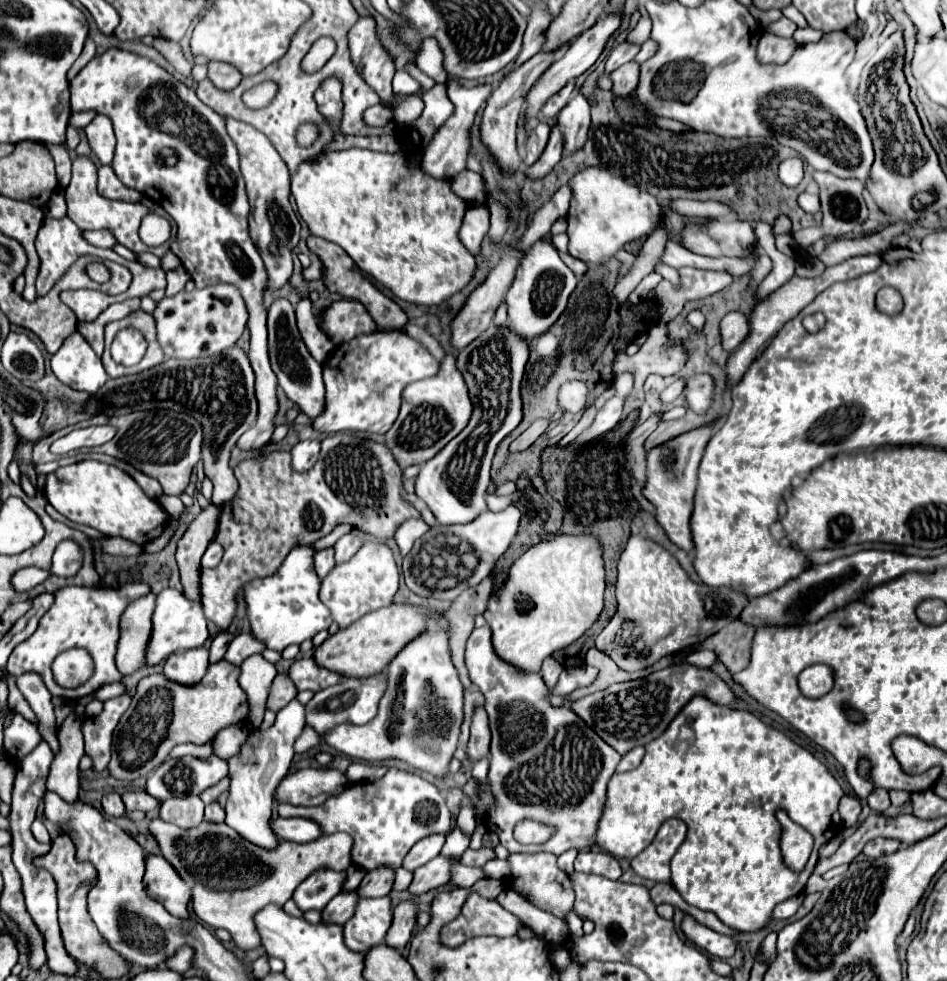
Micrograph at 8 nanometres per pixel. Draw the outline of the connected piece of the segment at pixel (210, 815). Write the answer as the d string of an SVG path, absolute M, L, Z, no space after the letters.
M211 802L209 806L205 806L205 818L211 822L223 822L225 820L225 810L219 802Z

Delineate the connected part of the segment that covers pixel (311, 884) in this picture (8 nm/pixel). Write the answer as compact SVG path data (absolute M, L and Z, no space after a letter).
M321 868L297 886L297 890L293 892L293 900L303 912L311 908L323 910L339 892L343 892L345 880L347 872L333 872L329 868Z

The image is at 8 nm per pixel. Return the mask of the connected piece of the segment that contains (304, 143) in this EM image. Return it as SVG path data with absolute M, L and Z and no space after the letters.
M305 123L299 127L296 140L301 147L310 147L318 138L319 130L313 123Z

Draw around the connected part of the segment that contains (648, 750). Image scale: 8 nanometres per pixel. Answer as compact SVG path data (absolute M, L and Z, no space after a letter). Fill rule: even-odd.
M691 698L691 702L687 702L687 706L683 710L679 710L679 714L673 718L673 722L667 726L667 730L651 740L647 746L645 746L645 756L641 760L641 764L631 770L631 772L625 772L625 774L613 774L613 778L609 780L609 786L607 786L607 806L603 806L603 814L601 814L601 820L599 820L599 830L595 832L595 846L599 846L603 852L615 856L615 858L625 858L625 860L633 860L637 854L641 854L655 838L657 830L661 828L661 824L669 818L679 818L687 824L687 838L685 842L679 846L679 850L675 852L675 856L671 858L671 884L673 888L681 894L681 898L689 904L689 906L695 906L695 908L701 908L701 910L709 910L709 912L715 912L719 916L719 920L731 928L737 928L741 932L759 932L763 928L769 926L769 922L773 920L773 908L779 904L779 902L785 902L797 894L801 894L805 890L805 884L809 880L809 876L813 874L813 868L819 860L819 848L829 842L833 836L837 836L841 830L843 830L843 820L839 816L839 800L845 796L845 792L841 790L841 786L837 784L837 780L833 778L833 774L805 748L801 748L799 744L795 744L791 738L787 738L783 732L779 732L777 728L771 728L767 726L763 720L759 720L757 716L745 712L745 710L733 710L733 708L725 708L725 706L719 706L715 702L707 702L707 698ZM681 726L691 726L693 732L695 732L695 738L693 742L679 742L677 744L677 738L679 738L679 728ZM777 808L783 808L787 810L789 818L799 824L801 828L805 828L813 838L815 838L815 846L813 846L813 852L811 852L811 858L809 862L805 864L805 868L801 872L795 872L791 870L785 860L783 860L783 854L781 854L781 848L779 848L779 842L781 842L781 834L783 834L783 826L779 824L779 820L775 818L775 812Z

